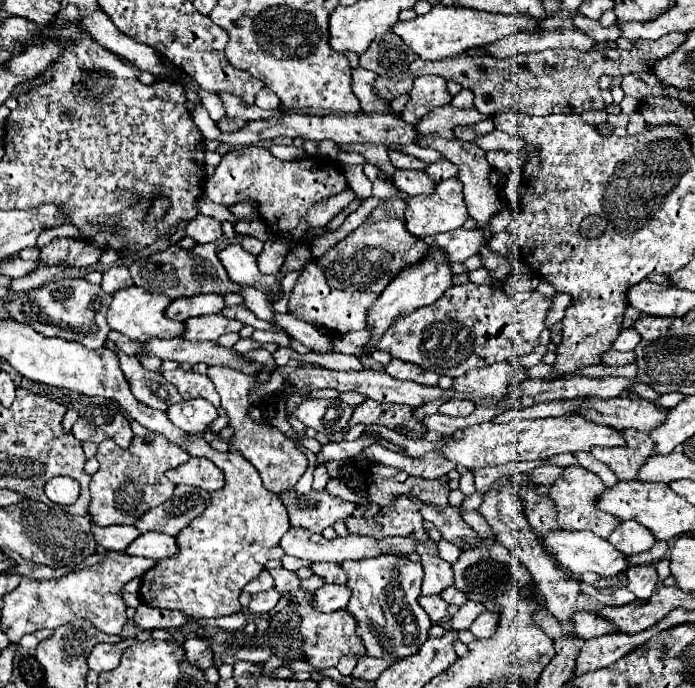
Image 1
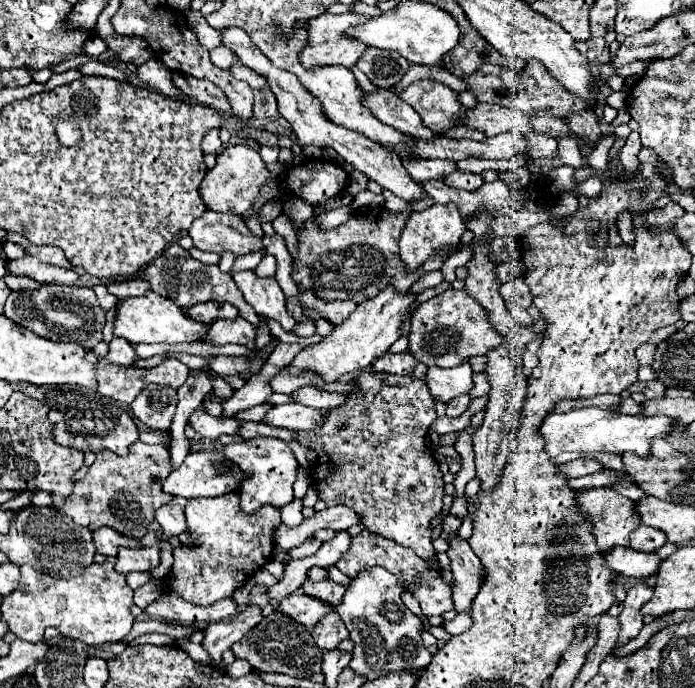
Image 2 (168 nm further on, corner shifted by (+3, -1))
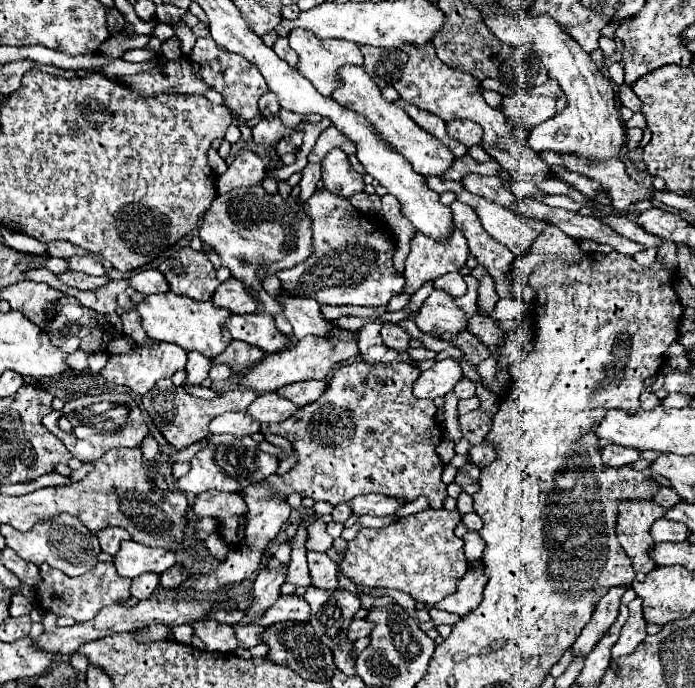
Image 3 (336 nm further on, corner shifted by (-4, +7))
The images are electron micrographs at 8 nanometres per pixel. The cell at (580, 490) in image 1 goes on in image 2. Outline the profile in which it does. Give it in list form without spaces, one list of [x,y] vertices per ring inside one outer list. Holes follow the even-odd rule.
[[[588,488],[578,492],[580,510],[592,522],[592,534],[596,536],[596,544],[602,552],[612,550],[614,546],[628,546],[628,536],[640,526],[640,516],[636,516],[636,502],[620,496],[612,488]]]

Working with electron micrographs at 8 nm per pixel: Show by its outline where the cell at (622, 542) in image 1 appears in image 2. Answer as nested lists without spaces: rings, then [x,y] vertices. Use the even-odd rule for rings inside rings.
[[[642,524],[630,534],[630,548],[636,552],[656,552],[660,546],[666,544],[666,540],[668,538],[664,536],[664,532]]]

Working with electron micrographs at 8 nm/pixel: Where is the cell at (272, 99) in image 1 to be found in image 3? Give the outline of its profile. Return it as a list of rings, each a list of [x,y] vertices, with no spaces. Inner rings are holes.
[[[265,92],[261,98],[259,98],[259,110],[263,116],[275,116],[279,112],[279,100],[273,92]]]

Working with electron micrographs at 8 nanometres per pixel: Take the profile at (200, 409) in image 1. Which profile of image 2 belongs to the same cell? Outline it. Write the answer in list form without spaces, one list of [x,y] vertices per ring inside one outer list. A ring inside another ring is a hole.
[[[196,408],[196,412],[190,418],[192,428],[206,440],[216,440],[222,434],[238,434],[240,420],[236,418],[214,418],[204,412],[204,408]]]

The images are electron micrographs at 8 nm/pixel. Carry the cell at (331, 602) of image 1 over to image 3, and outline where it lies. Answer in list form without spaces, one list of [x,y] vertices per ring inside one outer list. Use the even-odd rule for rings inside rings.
[[[279,596],[275,606],[263,614],[263,620],[259,620],[259,626],[271,626],[277,622],[287,620],[299,620],[307,622],[311,616],[311,606],[303,600],[303,596]]]

